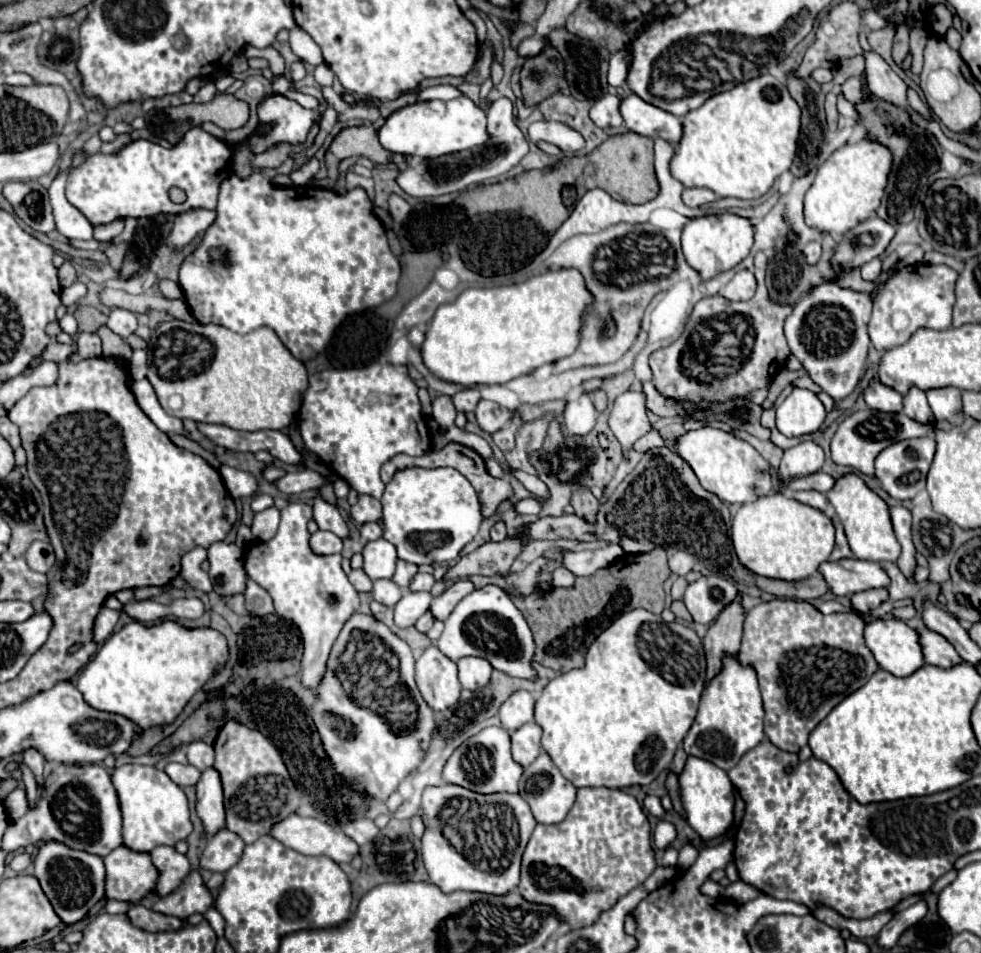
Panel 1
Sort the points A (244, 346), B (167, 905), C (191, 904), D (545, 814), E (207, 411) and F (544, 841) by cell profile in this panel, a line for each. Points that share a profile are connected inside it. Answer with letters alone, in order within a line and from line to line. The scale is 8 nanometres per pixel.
A E
B C
D
F

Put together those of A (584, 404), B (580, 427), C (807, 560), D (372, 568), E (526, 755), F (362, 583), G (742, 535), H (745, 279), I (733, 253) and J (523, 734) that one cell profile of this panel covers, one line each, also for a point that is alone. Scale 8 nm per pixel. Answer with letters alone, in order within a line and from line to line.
A B
C G
D
E J
F
H
I

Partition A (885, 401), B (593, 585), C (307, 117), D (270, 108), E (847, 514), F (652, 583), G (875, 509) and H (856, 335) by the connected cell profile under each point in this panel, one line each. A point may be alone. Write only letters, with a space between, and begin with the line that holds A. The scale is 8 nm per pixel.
A
B F
C D
E G
H

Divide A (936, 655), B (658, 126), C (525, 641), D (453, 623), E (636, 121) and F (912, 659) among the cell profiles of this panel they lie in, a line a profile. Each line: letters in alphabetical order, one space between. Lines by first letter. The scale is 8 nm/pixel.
A
B E
C D
F

